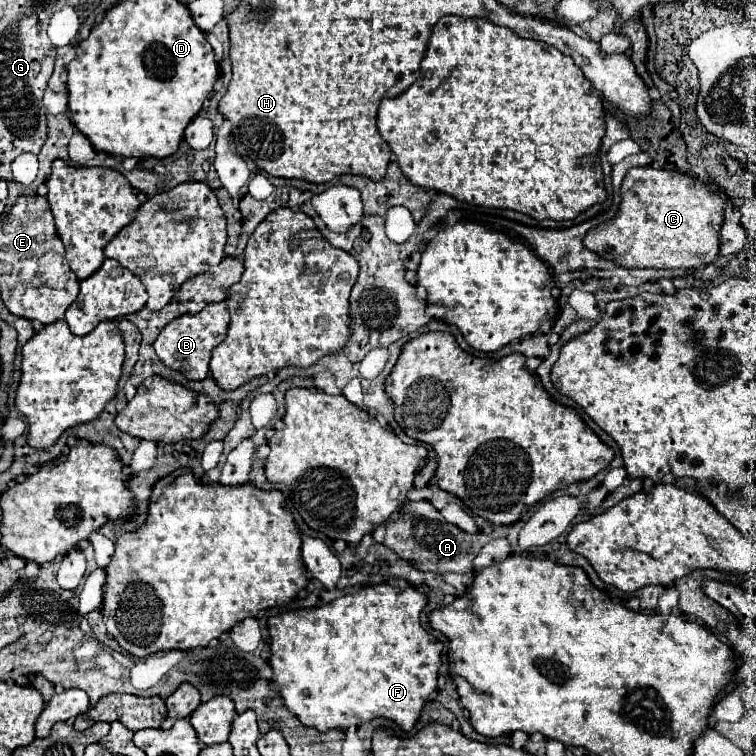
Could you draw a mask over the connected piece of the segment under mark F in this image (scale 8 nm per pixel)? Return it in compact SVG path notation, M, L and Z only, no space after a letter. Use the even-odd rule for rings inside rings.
M390 584L366 586L356 594L340 596L322 608L294 610L268 620L272 666L272 682L284 698L286 708L310 728L328 732L334 728L360 726L374 718L394 720L404 732L410 732L420 712L436 692L442 644L420 626L420 612L428 604L428 596L416 588L394 588Z

